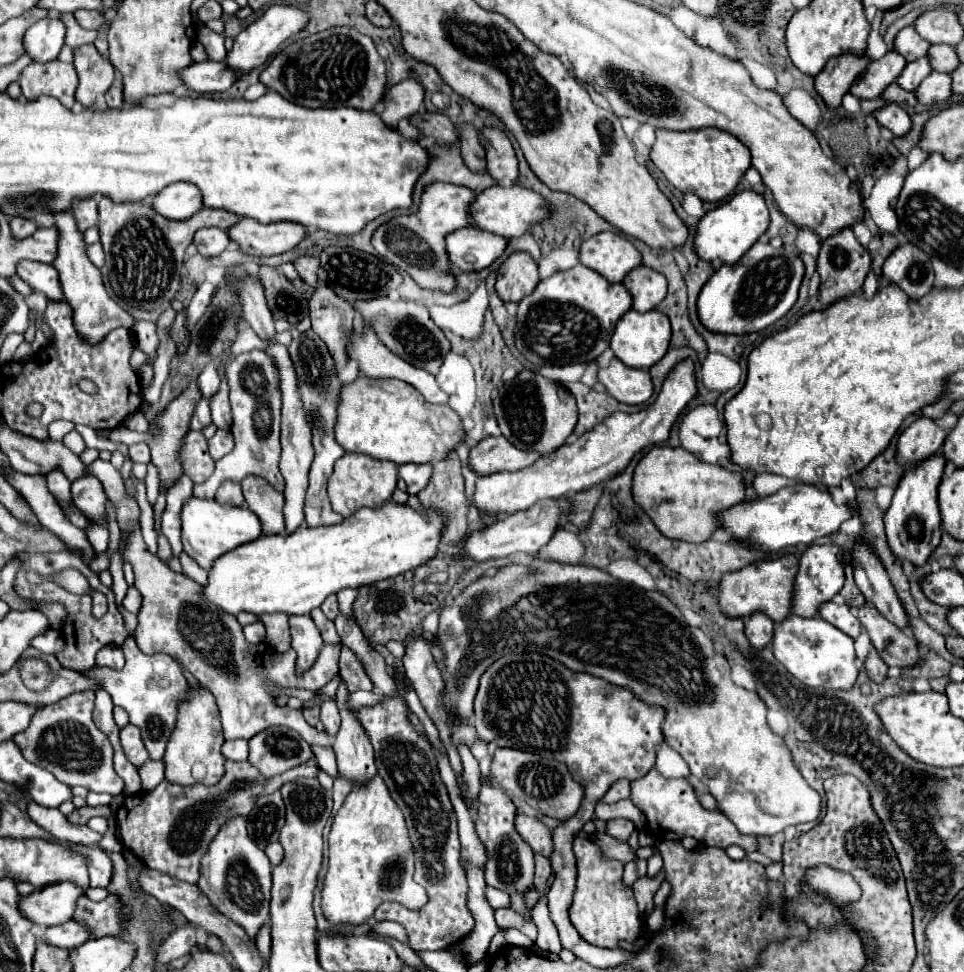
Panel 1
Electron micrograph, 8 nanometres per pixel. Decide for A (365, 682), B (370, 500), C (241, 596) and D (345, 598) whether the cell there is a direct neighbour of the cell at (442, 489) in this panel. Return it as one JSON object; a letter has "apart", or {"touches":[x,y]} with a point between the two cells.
{"A":"apart","B":"apart","C":{"touches":[442,517]},"D":"apart"}

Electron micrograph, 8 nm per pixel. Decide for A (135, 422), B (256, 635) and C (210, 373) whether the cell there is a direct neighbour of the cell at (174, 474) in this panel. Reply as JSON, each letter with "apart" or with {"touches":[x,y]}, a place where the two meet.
{"A":{"touches":[138,431]},"B":"apart","C":{"touches":[199,387]}}

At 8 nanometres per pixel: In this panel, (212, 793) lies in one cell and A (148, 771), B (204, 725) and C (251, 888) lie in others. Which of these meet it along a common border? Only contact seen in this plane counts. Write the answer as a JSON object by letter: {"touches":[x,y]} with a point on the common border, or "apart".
{"A":{"touches":[153,787]},"B":{"touches":[198,782]},"C":{"touches":[212,841]}}

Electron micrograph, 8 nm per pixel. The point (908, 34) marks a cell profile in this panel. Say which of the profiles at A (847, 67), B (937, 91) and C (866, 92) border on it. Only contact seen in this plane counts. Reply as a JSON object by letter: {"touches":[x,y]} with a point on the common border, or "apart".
{"A":"apart","B":"apart","C":{"touches":[900,55]}}

